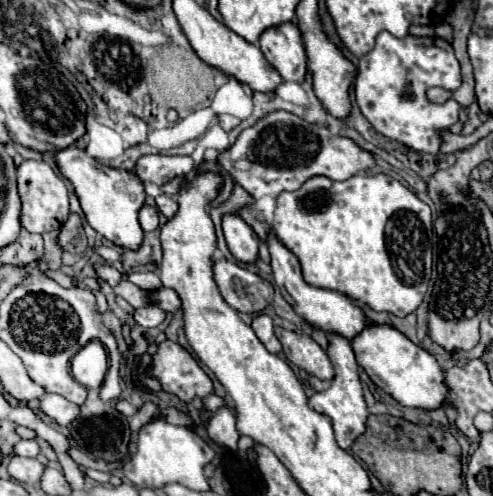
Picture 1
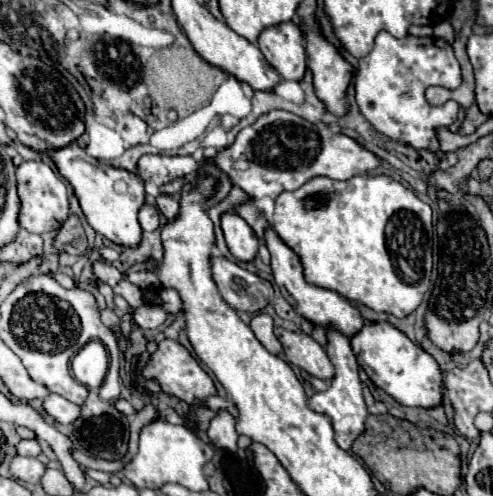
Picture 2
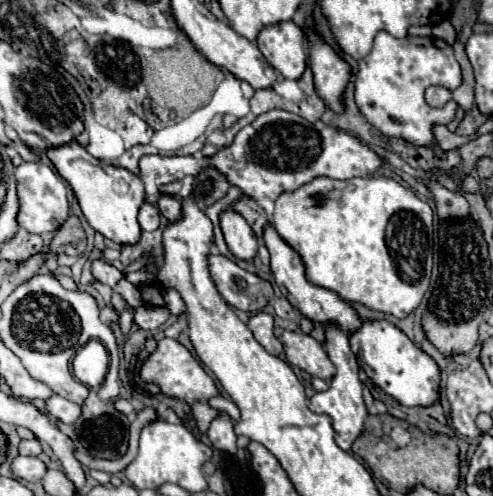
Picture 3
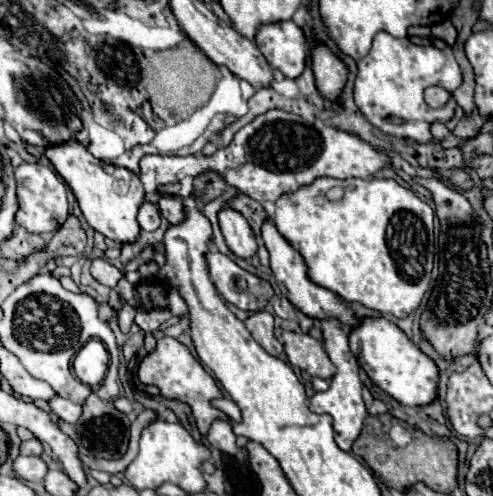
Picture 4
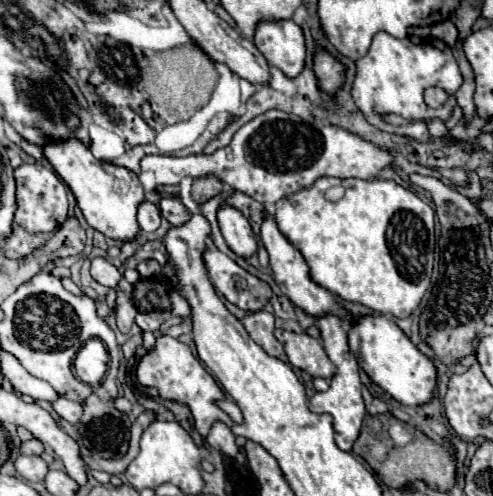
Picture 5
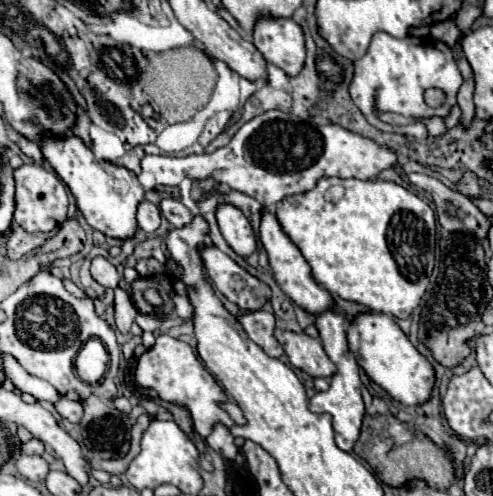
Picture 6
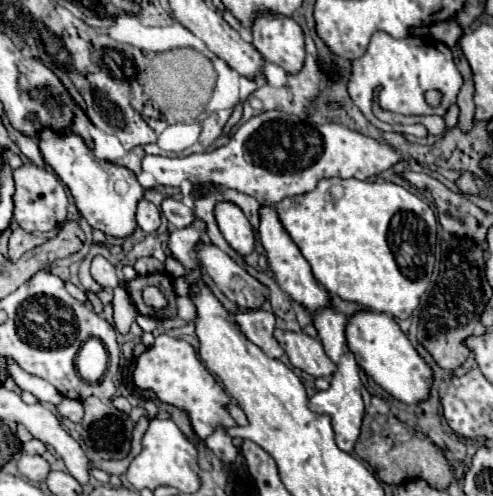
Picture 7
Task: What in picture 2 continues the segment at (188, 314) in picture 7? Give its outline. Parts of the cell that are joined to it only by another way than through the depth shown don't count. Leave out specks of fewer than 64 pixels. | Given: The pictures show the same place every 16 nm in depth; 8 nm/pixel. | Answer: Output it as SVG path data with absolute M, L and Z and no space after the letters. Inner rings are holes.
M164 288L164 290L160 290L160 296L162 296L162 308L166 308L170 314L178 314L184 310L184 304L176 290Z

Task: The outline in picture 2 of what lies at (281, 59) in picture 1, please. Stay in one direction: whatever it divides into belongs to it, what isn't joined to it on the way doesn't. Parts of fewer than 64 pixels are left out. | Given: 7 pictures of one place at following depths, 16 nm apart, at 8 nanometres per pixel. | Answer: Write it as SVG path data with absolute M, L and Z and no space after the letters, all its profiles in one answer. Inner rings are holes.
M284 22L284 30L278 24L264 28L258 36L258 48L284 80L302 78L306 70L306 48L300 26Z

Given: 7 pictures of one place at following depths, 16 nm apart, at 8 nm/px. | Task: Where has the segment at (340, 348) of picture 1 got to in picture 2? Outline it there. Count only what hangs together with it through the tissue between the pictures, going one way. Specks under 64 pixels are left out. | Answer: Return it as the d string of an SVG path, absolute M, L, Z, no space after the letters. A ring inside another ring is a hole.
M326 330L326 338L328 338L326 354L332 360L336 374L334 374L328 390L318 392L310 398L310 410L320 412L320 414L328 414L332 418L332 426L336 430L336 444L342 450L350 450L352 442L362 434L364 420L368 416L368 410L366 410L366 404L364 404L364 398L362 398L362 382L358 378L358 362L356 362L354 352L350 350L348 336L344 336L338 330Z

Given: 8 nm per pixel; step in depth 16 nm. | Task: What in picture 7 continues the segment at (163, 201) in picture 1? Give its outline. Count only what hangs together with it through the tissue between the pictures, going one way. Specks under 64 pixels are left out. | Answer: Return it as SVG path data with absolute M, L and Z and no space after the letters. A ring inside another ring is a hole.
M166 198L162 202L162 212L168 218L168 222L172 222L176 228L186 228L194 220L192 208L188 208L184 202L176 198Z

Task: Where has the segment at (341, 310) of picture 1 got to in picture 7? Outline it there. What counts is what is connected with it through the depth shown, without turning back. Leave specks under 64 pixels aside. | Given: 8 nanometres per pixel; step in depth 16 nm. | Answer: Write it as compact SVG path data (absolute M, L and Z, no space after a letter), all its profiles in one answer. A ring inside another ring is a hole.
M262 204L260 210L260 226L258 226L258 238L266 250L268 256L268 264L276 276L276 282L280 284L280 288L284 292L290 294L292 300L296 300L298 304L302 304L304 308L308 308L310 312L318 312L324 306L328 306L328 292L318 286L316 278L310 272L310 264L304 260L304 256L300 254L300 250L296 248L296 244L292 244L292 238L288 236L288 232L284 232L284 224L280 224L280 218L276 216L276 210L268 204Z

